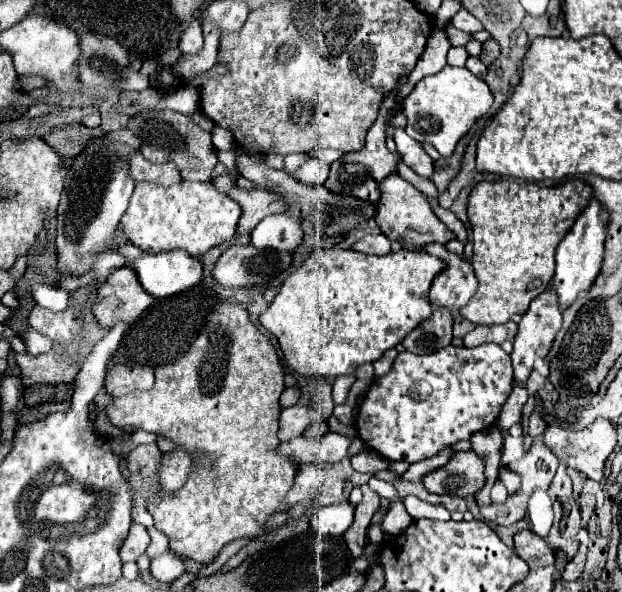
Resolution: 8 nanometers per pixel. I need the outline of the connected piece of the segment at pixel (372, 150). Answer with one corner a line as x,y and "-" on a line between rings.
396,90
386,96
384,104
380,108
380,116
378,116
376,124
368,132
364,148
358,150
358,152
344,154
344,158
340,158
338,162
332,164
330,178
324,184
328,190
332,190
336,194
350,194
350,196
356,196
356,198
364,198
368,202
378,202
380,200
380,184
382,184
382,180
396,174
396,166
400,162
400,154
396,154
396,152
392,154
386,148
386,136
384,136
384,122
386,122
386,114
394,108
394,96
396,96

